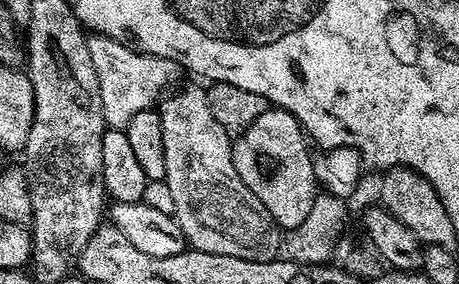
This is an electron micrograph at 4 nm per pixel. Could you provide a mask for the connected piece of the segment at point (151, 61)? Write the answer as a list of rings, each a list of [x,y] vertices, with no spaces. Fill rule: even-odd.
[[[89,35],[88,49],[90,62],[94,62],[94,74],[98,74],[98,90],[102,94],[102,114],[109,129],[123,130],[130,122],[130,118],[134,118],[134,114],[155,109],[158,101],[173,87],[171,84],[176,80],[176,72],[178,73],[176,61],[161,56],[147,56],[145,52],[127,48],[125,44],[120,44],[116,40],[115,35]]]

